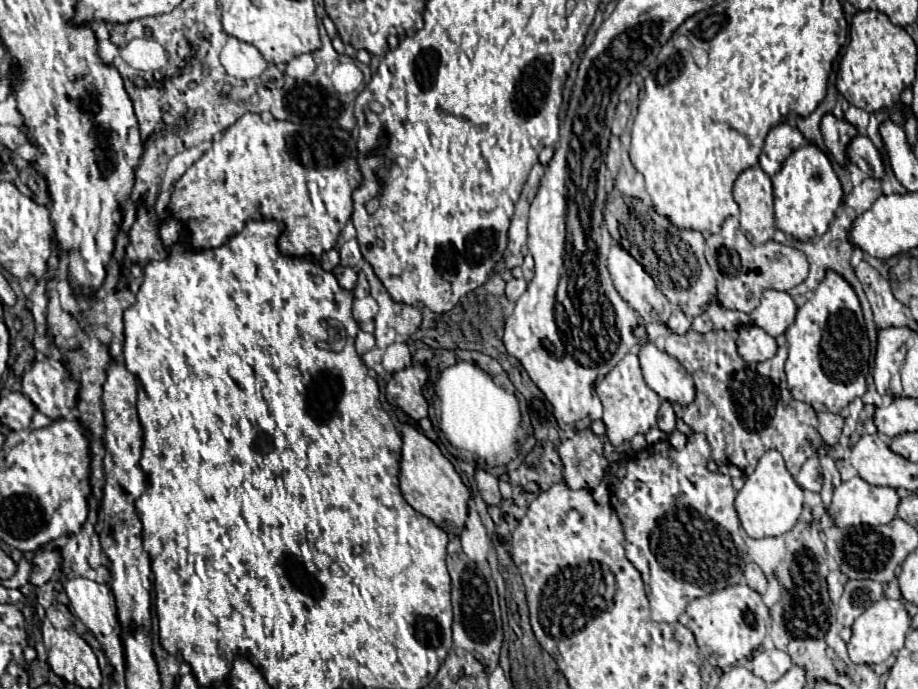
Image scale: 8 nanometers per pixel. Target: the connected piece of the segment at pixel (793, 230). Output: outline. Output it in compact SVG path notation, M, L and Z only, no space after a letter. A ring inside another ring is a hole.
M805 144L783 162L781 170L771 180L777 228L797 240L811 240L825 234L829 222L835 216L835 210L843 200L841 182L833 172L829 156L815 144Z

